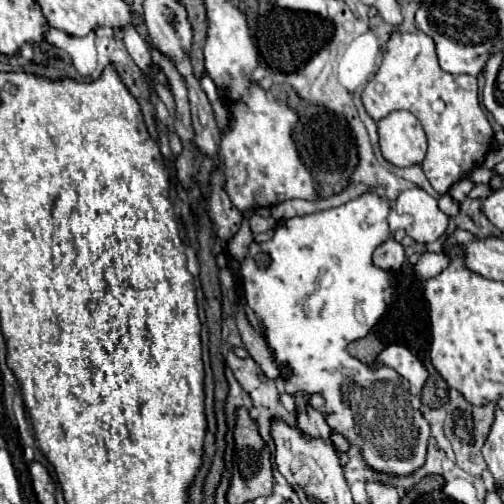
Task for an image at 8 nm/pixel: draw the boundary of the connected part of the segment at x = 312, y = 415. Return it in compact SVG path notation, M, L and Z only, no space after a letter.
M298 394L294 400L296 400L298 408L300 408L300 412L298 412L298 428L304 432L304 436L320 436L322 440L328 440L328 444L332 444L332 440L330 440L332 430L324 422L322 414L316 408L308 406L308 396Z

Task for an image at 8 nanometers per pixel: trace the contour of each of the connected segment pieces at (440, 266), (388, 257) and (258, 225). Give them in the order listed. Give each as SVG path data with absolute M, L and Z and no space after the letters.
M424 252L418 260L418 264L414 266L414 272L418 278L428 280L428 278L440 274L448 264L450 264L450 256L446 252Z
M394 238L386 240L382 246L376 248L374 252L374 264L378 268L384 268L384 270L398 270L404 262L406 254L404 254L404 246L400 242L396 242Z
M258 214L250 216L250 230L252 230L254 234L272 230L274 226L276 226L276 220L274 220L274 218L262 218L262 216L258 216Z

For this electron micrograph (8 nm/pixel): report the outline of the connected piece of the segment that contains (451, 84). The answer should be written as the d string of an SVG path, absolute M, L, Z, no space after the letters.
M392 32L388 46L384 50L382 66L376 72L376 76L366 84L362 92L362 102L366 106L366 112L378 122L392 110L408 110L412 112L424 126L426 136L428 136L428 152L421 164L426 178L434 186L438 194L446 194L448 188L464 178L474 166L480 166L490 150L494 132L490 128L490 122L486 114L482 112L478 104L478 80L468 74L448 74L438 66L436 58L436 46L430 36L424 32L420 34L402 34L402 32Z

